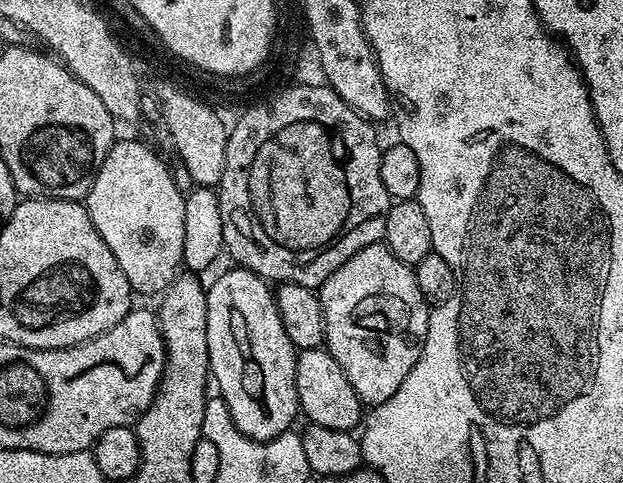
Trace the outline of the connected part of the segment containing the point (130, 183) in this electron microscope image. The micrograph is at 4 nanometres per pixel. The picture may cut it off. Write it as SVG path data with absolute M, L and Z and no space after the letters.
M117 139L110 154L106 154L87 194L86 207L98 234L110 246L110 254L118 258L133 293L159 297L181 271L184 197L167 166L142 141Z

